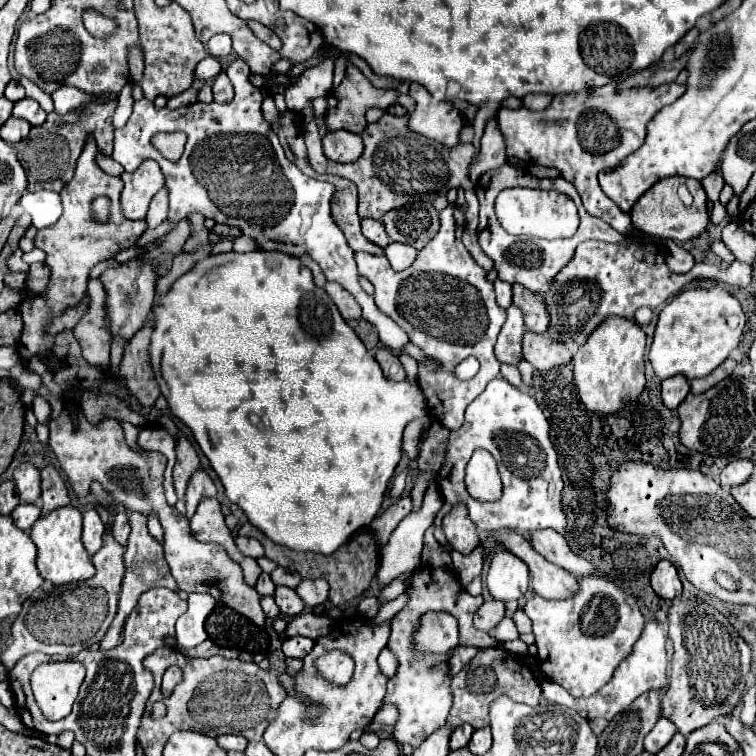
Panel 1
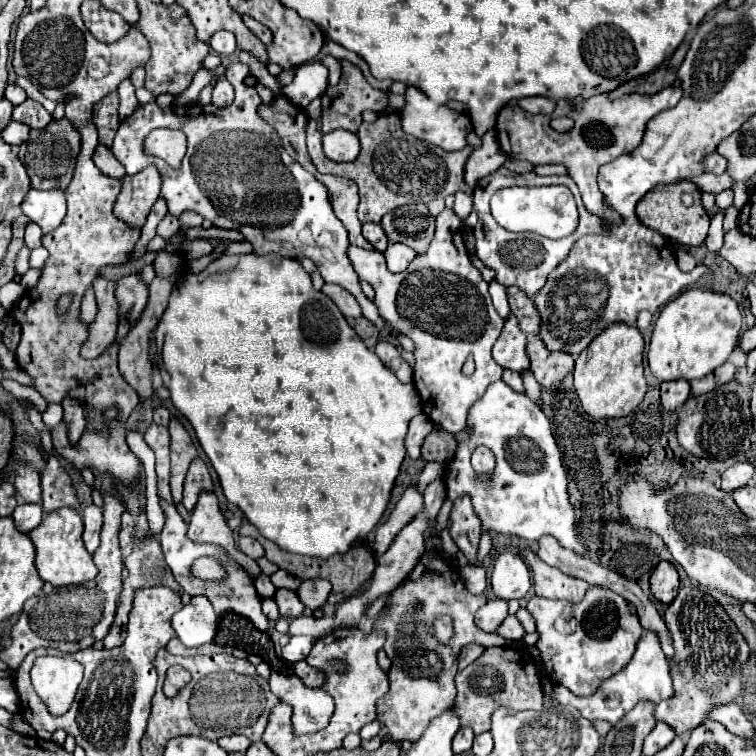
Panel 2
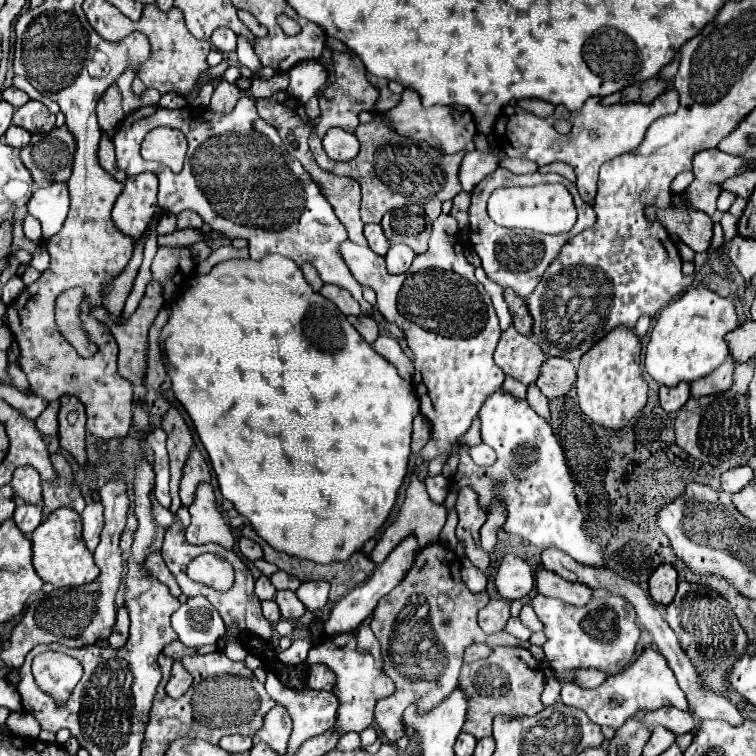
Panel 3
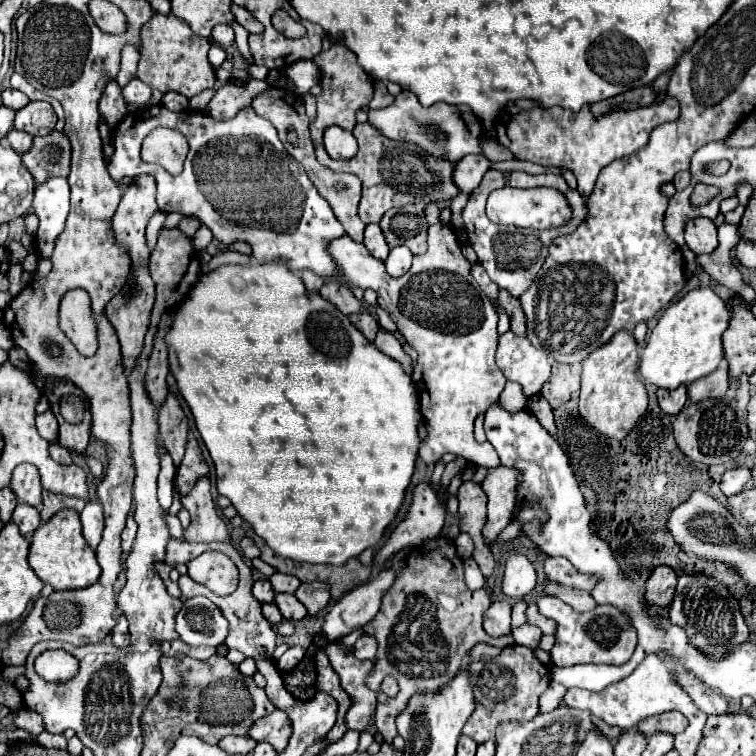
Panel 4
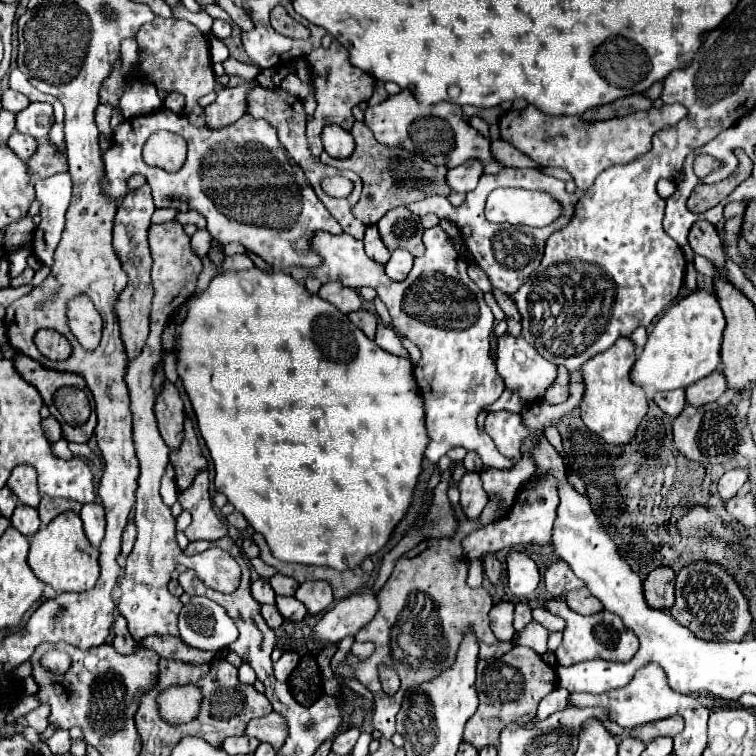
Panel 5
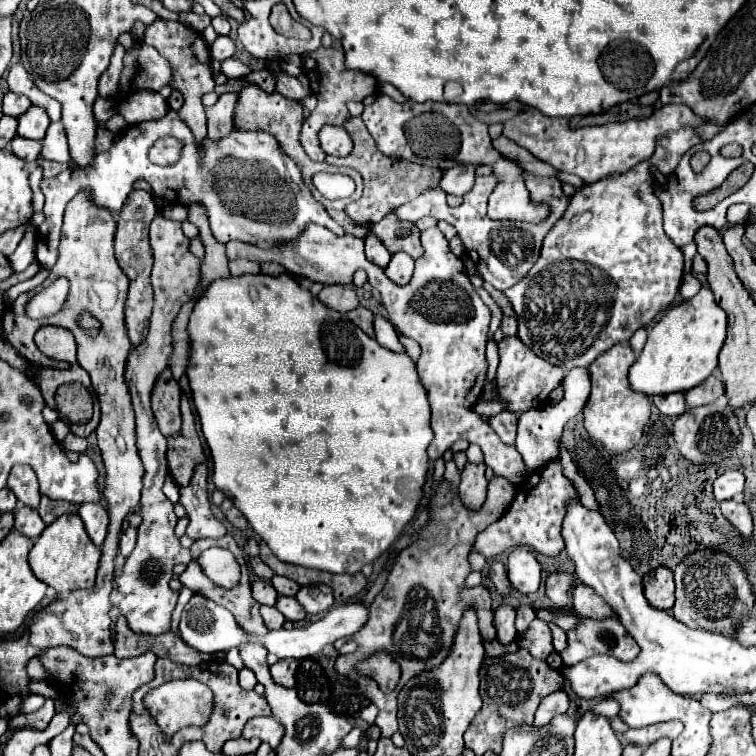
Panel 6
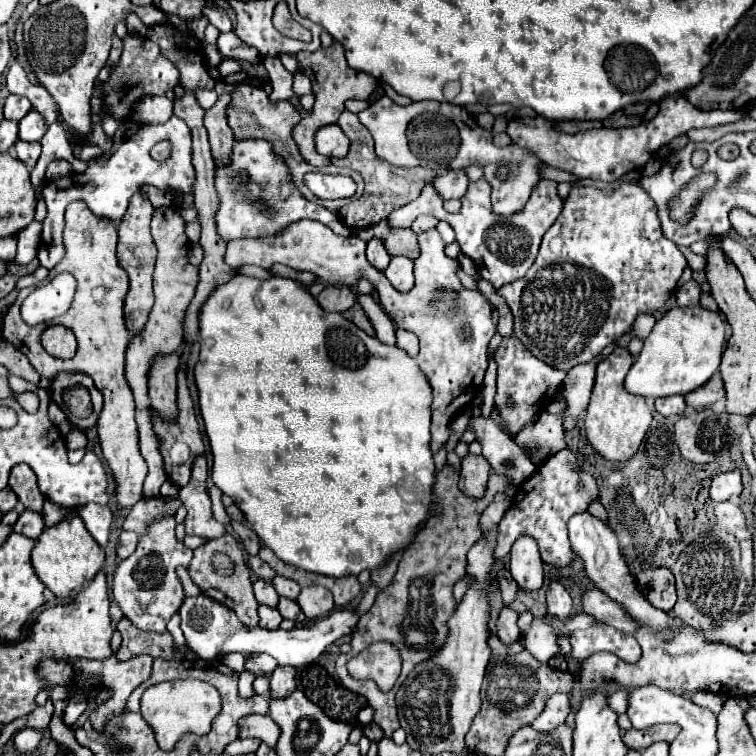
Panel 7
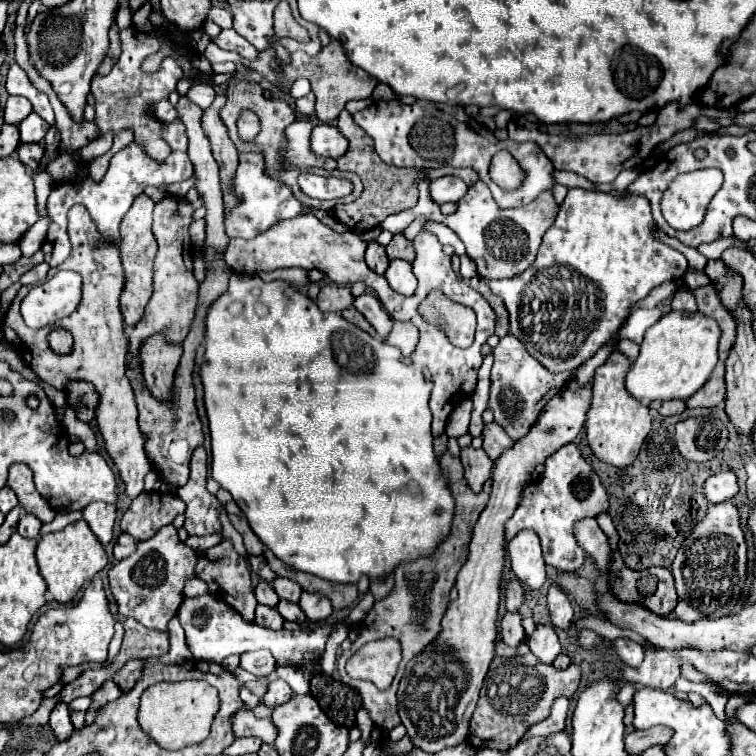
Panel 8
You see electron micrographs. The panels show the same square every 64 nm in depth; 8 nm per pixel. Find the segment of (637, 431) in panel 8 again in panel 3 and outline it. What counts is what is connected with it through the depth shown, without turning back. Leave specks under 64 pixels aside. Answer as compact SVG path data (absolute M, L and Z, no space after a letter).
M614 328L608 336L604 336L604 340L600 340L582 356L576 390L580 398L580 410L594 424L620 432L646 406L648 386L642 378L640 352L640 338L630 328Z

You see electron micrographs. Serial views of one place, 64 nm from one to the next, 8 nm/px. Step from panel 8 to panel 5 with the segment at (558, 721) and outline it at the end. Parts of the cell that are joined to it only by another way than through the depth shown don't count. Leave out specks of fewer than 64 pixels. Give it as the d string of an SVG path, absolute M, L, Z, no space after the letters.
M558 686L558 688L554 688L548 696L544 696L544 698L540 700L536 718L538 718L538 720L546 720L550 714L560 712L560 710L564 710L566 706L568 706L568 690Z

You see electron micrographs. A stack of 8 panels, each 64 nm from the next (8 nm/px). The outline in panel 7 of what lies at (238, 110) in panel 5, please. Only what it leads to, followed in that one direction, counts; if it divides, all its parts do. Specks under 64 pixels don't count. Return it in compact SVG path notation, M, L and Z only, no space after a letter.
M230 94L218 96L216 104L210 110L206 110L206 116L204 116L204 126L206 126L208 138L210 138L212 156L214 156L214 162L218 166L228 166L230 164L232 142L234 142L232 130L230 130L230 126L226 122L226 106L228 106L228 102L230 102Z

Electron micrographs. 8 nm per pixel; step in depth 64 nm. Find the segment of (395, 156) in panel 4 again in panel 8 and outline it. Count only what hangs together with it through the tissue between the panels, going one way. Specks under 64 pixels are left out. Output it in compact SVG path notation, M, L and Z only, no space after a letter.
M344 110L344 112L340 112L338 118L340 118L338 120L338 130L348 140L348 152L336 160L338 162L338 170L346 170L346 172L358 174L362 184L364 184L364 192L360 194L360 198L356 198L350 204L338 202L332 208L332 214L348 230L360 234L360 232L376 228L390 214L414 208L416 200L418 200L418 190L416 190L414 180L416 178L424 178L424 176L420 176L418 170L414 170L414 168L394 168L394 166L388 166L386 162L382 162L380 156L376 156L376 152L374 152L372 140L366 136L366 132L360 130L360 126L354 124L352 114Z

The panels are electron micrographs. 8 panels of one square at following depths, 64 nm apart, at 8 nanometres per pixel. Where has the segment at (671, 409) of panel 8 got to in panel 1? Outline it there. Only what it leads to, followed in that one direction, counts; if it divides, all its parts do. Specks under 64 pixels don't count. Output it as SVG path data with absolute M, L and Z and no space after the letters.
M672 376L668 380L662 380L662 402L666 408L678 408L680 402L688 396L690 384L684 376Z

